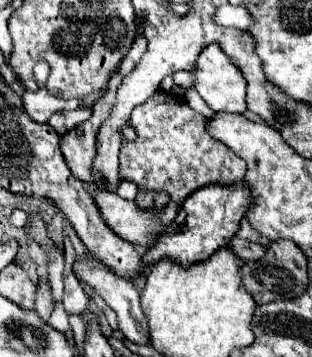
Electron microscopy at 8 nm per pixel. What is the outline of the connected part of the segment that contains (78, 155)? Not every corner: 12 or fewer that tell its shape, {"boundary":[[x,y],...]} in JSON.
{"boundary":[[121,77],[109,81],[93,117],[61,137],[67,167],[83,183],[105,183],[93,169],[97,129],[111,113]]}

